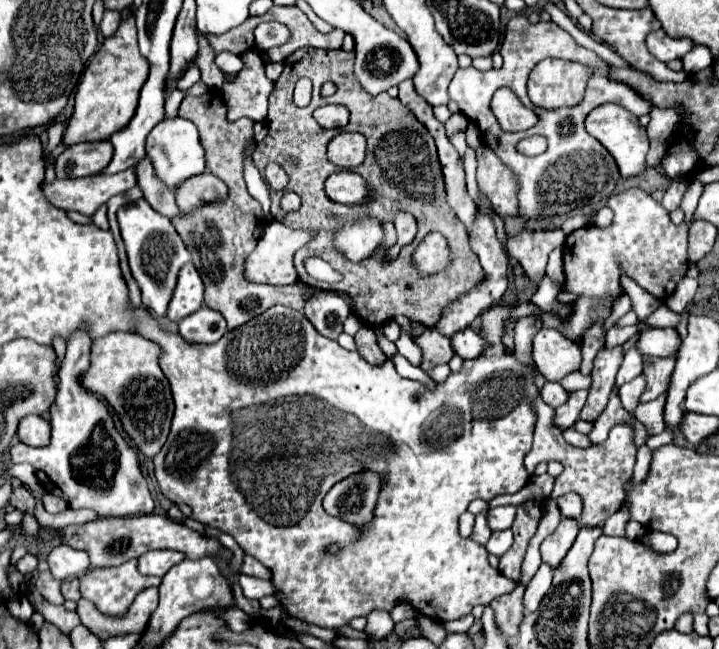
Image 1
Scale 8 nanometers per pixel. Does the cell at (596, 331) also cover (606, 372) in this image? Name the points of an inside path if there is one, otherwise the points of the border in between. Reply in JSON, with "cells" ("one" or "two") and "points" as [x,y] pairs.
{"cells":"two","points":[[591,375],[594,360],[596,359],[598,352],[604,347]]}

